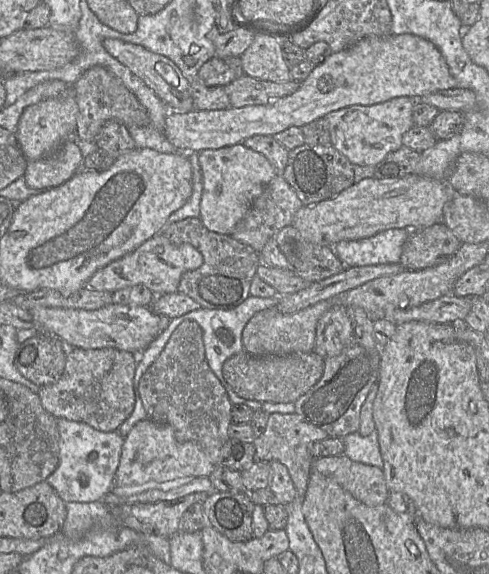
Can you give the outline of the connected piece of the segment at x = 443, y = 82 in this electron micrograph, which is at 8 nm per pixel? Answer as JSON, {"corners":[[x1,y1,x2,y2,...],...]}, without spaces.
{"corners":[[408,33,370,36,359,40,345,50,331,53,324,62,314,67,310,75,300,83,299,89,289,96,276,99,268,104,242,108,193,110,187,113,170,111,165,118,163,134,178,151,200,153,206,149,219,149,243,143,245,139,254,135,274,136,290,127,302,128,330,112,352,105,369,106,402,96,417,100,426,94,456,87,457,81,451,75,442,53,429,40]]}

